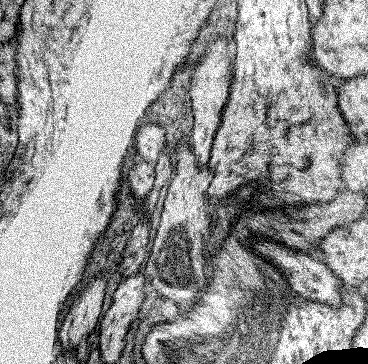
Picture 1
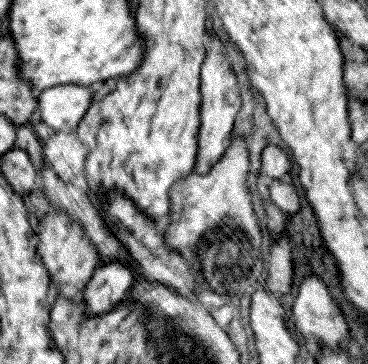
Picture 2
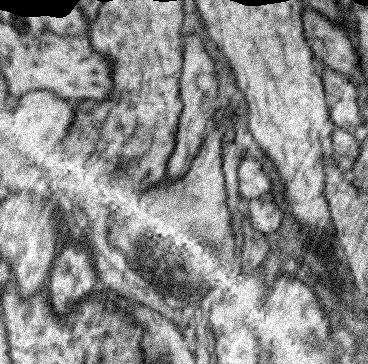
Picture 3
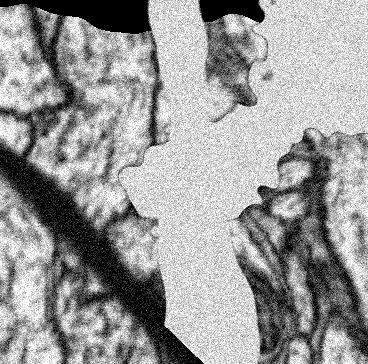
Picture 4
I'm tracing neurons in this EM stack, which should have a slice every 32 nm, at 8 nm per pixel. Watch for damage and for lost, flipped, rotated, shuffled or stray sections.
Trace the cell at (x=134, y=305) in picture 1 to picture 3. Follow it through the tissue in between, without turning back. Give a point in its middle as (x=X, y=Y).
(x=235, y=353)

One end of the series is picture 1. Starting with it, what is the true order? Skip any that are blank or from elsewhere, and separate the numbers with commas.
1, 4, 2, 3

